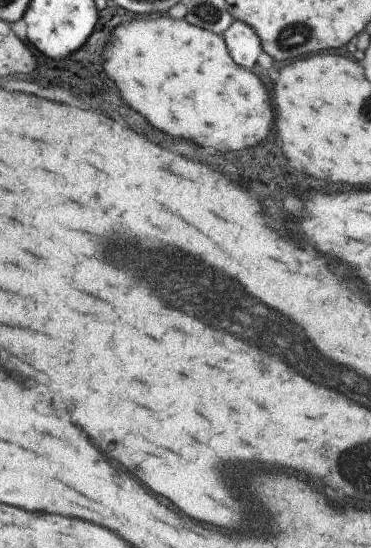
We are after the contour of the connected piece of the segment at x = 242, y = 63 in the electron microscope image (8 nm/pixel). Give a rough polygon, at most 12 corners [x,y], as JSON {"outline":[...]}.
{"outline":[[233,21],[222,41],[239,67],[251,69],[261,53],[253,29]]}

